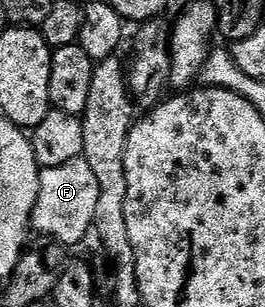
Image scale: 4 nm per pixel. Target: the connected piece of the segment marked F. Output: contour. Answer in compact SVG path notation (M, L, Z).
M85 159L65 162L65 166L43 168L39 174L39 197L35 209L31 211L29 221L36 233L51 236L64 245L72 246L92 231L97 214L97 198L99 183L93 178L93 170L89 170L89 162Z

